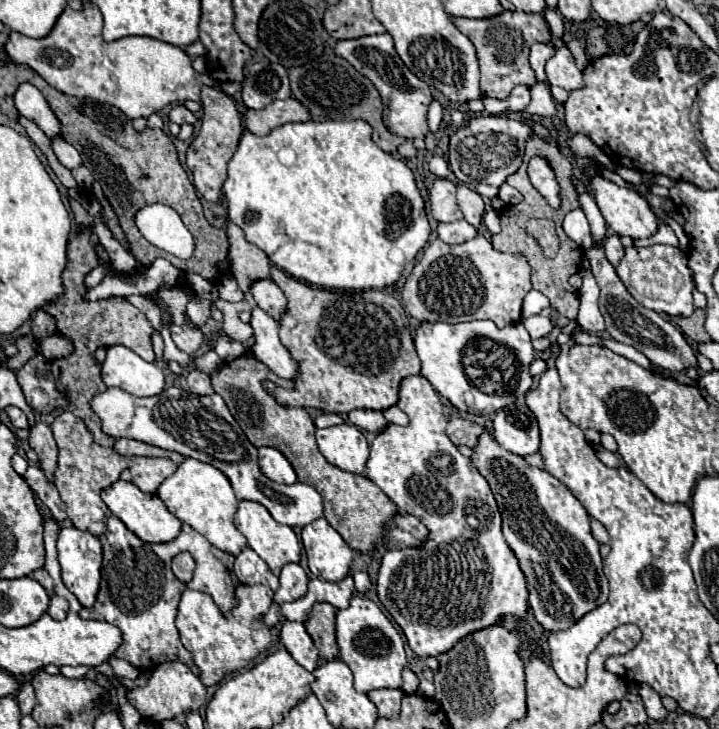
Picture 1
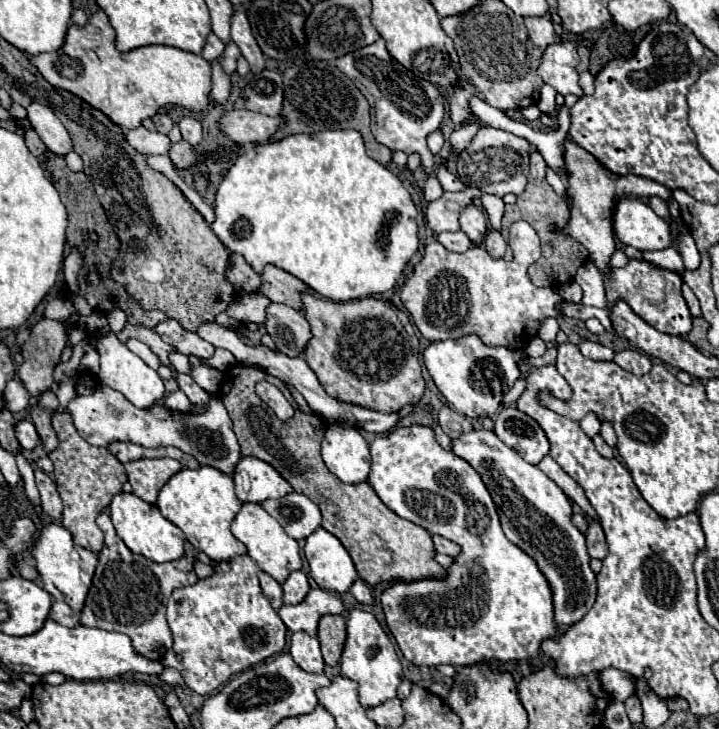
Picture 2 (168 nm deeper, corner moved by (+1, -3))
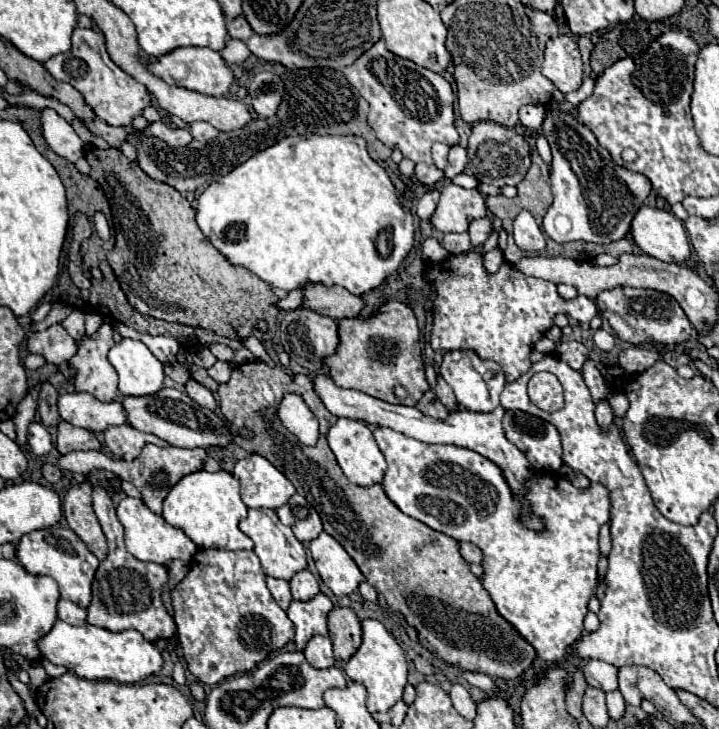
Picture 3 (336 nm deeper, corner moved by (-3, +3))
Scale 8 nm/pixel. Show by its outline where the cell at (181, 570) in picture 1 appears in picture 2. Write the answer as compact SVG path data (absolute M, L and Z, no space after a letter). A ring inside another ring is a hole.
M241 555L231 559L231 563L215 563L215 575L207 579L199 579L195 585L175 589L167 603L167 621L173 631L173 647L163 657L165 667L177 669L185 685L199 695L209 695L219 685L227 683L231 675L249 669L251 665L283 651L287 627L279 619L277 611L271 607L269 599L263 595L257 579L259 567L249 555Z

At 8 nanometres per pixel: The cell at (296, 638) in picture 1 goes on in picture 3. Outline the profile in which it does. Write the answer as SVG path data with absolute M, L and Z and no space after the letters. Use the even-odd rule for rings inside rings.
M315 635L307 647L305 647L305 657L307 661L311 663L311 667L317 667L317 669L327 669L335 663L333 659L333 647L331 647L331 639L329 637L321 637L321 635Z

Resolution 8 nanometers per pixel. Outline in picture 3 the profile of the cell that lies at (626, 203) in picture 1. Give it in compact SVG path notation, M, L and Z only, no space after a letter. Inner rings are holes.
M641 207L631 221L637 247L665 263L683 263L691 257L691 245L683 223L669 211Z

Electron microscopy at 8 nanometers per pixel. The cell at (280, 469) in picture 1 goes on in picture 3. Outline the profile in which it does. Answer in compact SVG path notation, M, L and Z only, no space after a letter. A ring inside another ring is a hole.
M257 453L239 459L233 477L241 483L243 503L253 509L277 509L295 493L293 483Z

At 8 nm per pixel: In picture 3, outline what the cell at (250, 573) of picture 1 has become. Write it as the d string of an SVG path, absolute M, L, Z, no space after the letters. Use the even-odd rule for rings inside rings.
M267 577L267 587L273 595L273 599L279 603L281 609L287 609L289 603L291 603L291 593L289 593L289 583L283 581L283 579L273 579L273 577Z

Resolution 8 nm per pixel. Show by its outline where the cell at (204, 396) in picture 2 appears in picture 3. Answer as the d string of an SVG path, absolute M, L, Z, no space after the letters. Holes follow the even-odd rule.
M189 379L189 383L185 385L185 393L187 393L195 403L199 403L201 407L207 407L207 409L215 409L215 407L217 407L217 401L215 401L213 393L211 393L207 387L203 387L201 383L197 383L195 379Z

